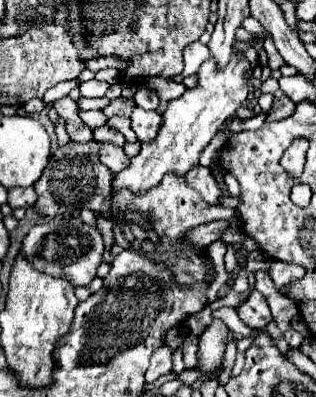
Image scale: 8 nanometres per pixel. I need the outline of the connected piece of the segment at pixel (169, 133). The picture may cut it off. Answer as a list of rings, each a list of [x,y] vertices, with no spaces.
[[[231,57],[225,69],[217,69],[213,59],[207,59],[199,69],[199,85],[187,89],[181,97],[169,101],[163,113],[163,125],[157,137],[149,143],[141,145],[139,155],[135,155],[127,169],[115,175],[113,179],[113,193],[121,189],[131,191],[135,197],[141,197],[149,189],[157,187],[167,173],[185,175],[189,169],[199,165],[199,157],[203,149],[209,145],[211,137],[217,133],[223,121],[231,119],[235,111],[247,99],[247,77],[253,73],[253,65],[245,59]]]

